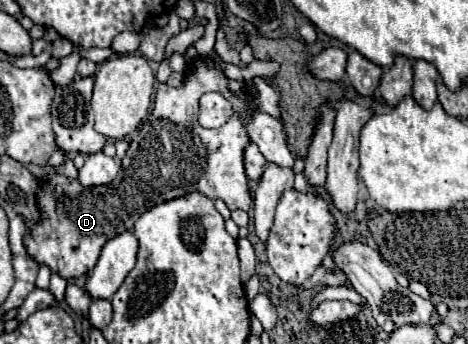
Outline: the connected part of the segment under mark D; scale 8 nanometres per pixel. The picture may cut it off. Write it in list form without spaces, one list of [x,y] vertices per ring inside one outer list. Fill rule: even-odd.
[[[195,57],[187,69],[189,73],[179,87],[169,87],[165,83],[157,87],[153,111],[129,143],[123,163],[123,183],[119,187],[101,185],[87,189],[79,185],[79,181],[69,181],[63,175],[51,175],[41,181],[39,205],[45,221],[31,225],[31,235],[27,237],[27,251],[31,251],[37,263],[49,265],[51,271],[59,271],[65,279],[81,277],[97,263],[101,247],[111,237],[127,231],[121,219],[133,219],[135,223],[147,211],[147,203],[151,209],[153,205],[185,197],[193,191],[213,201],[223,199],[231,211],[249,211],[253,199],[247,185],[243,151],[251,141],[243,119],[253,115],[255,109],[229,91],[229,79],[223,75],[221,67],[209,65],[203,57]],[[209,91],[223,93],[235,109],[233,117],[219,129],[205,129],[197,121],[199,99]]]

